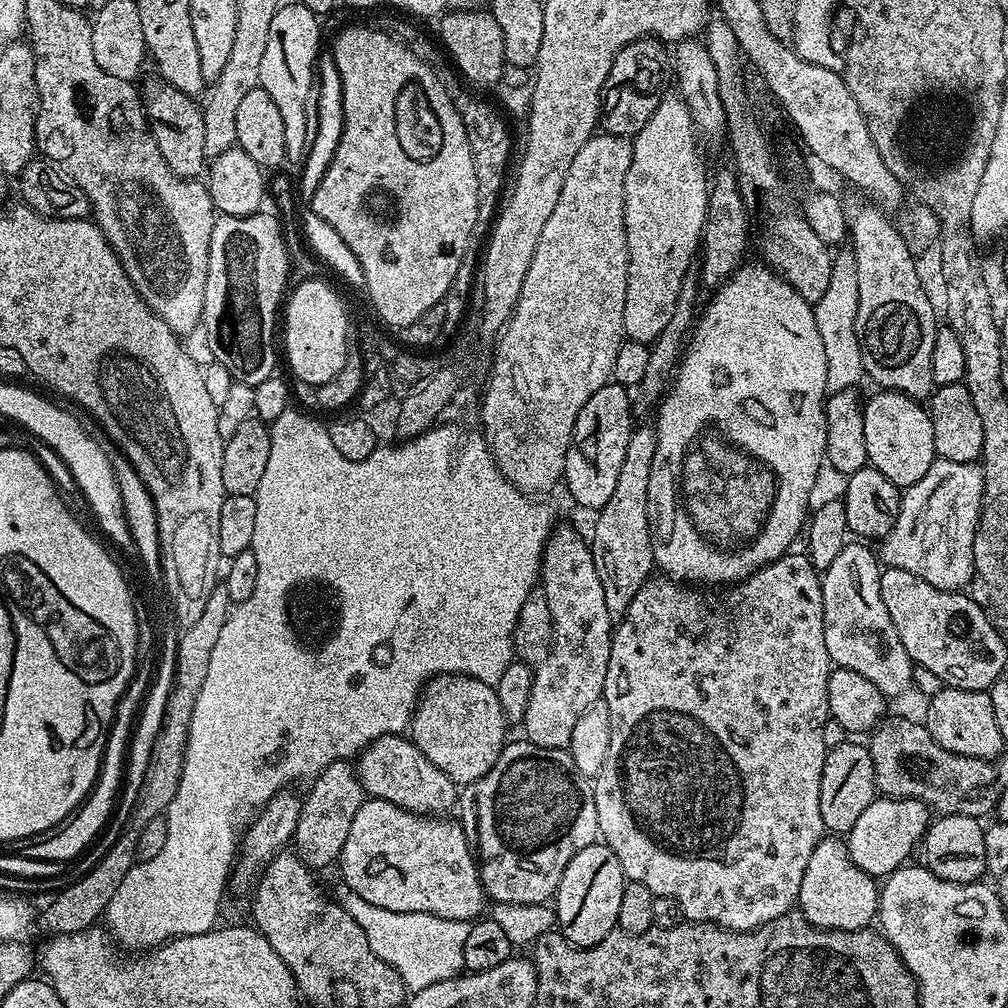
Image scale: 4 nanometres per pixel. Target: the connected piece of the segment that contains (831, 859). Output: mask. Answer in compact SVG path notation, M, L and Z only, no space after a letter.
M825 835L814 846L810 862L806 862L806 874L802 874L798 911L815 928L857 932L869 927L877 919L880 907L880 889L877 881L866 870L858 870L848 853L847 843L835 835Z

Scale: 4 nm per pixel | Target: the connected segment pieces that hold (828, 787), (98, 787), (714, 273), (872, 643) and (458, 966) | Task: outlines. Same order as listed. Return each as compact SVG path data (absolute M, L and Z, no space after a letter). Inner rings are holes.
M845 742L825 751L820 775L820 809L829 833L847 834L877 795L874 762L863 743Z
M120 736L112 740L112 752L104 752L102 767L99 777L90 795L73 811L72 815L62 824L56 824L50 830L39 832L32 837L27 836L20 840L18 847L24 856L31 860L58 860L61 862L71 861L79 857L84 849L100 835L100 829L108 823L110 813L114 808L114 801L118 796L118 785L122 778L116 775L116 756L126 756L120 750Z
M727 166L717 176L711 177L708 190L708 217L704 223L702 237L704 262L700 264L700 272L705 285L716 286L725 278L736 275L737 268L741 267L745 259L743 258L744 251L748 248L748 222L750 226L750 213L743 204L742 194L739 193L737 175L731 167Z
M864 542L845 543L842 554L838 554L838 558L834 558L834 562L830 562L830 566L823 569L820 585L822 586L822 606L824 607L826 650L830 654L830 658L835 667L849 668L850 670L854 670L854 674L862 674L862 678L870 678L870 682L874 682L874 686L878 686L878 690L884 697L892 698L892 696L902 695L907 688L911 689L913 687L912 669L914 665L910 657L906 654L906 646L902 646L902 638L898 638L898 630L894 630L894 622L890 622L890 610L886 610L886 602L882 602L882 590L880 589L880 573L882 571L881 561L878 559L877 553L873 551L873 549L871 552L867 546L869 547L869 545Z
M342 882L335 885L332 898L358 922L370 950L397 970L409 991L420 991L440 981L451 980L463 971L466 937L471 928L469 921L438 918L428 912L385 910L366 902ZM344 892L348 892L348 896L344 896Z

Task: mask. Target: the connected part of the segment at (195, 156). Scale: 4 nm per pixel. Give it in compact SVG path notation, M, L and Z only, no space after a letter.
M154 78L142 84L142 107L145 117L156 125L150 128L158 150L162 150L162 158L166 158L166 166L174 170L184 180L195 180L206 172L206 122L204 109L193 97L182 94L177 88L161 78Z

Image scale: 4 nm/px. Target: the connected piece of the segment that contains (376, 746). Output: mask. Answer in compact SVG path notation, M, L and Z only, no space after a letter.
M407 735L385 736L383 740L377 740L376 743L368 745L360 753L354 767L356 775L360 777L365 793L371 799L385 800L407 812L417 812L419 816L435 816L437 818L451 813L448 811L451 808L453 811L457 807L457 784L446 774L442 774L442 770L438 770L438 766L434 766L434 762L430 762L430 758L426 758L426 754L422 754L422 750L418 750L418 746L412 743Z

